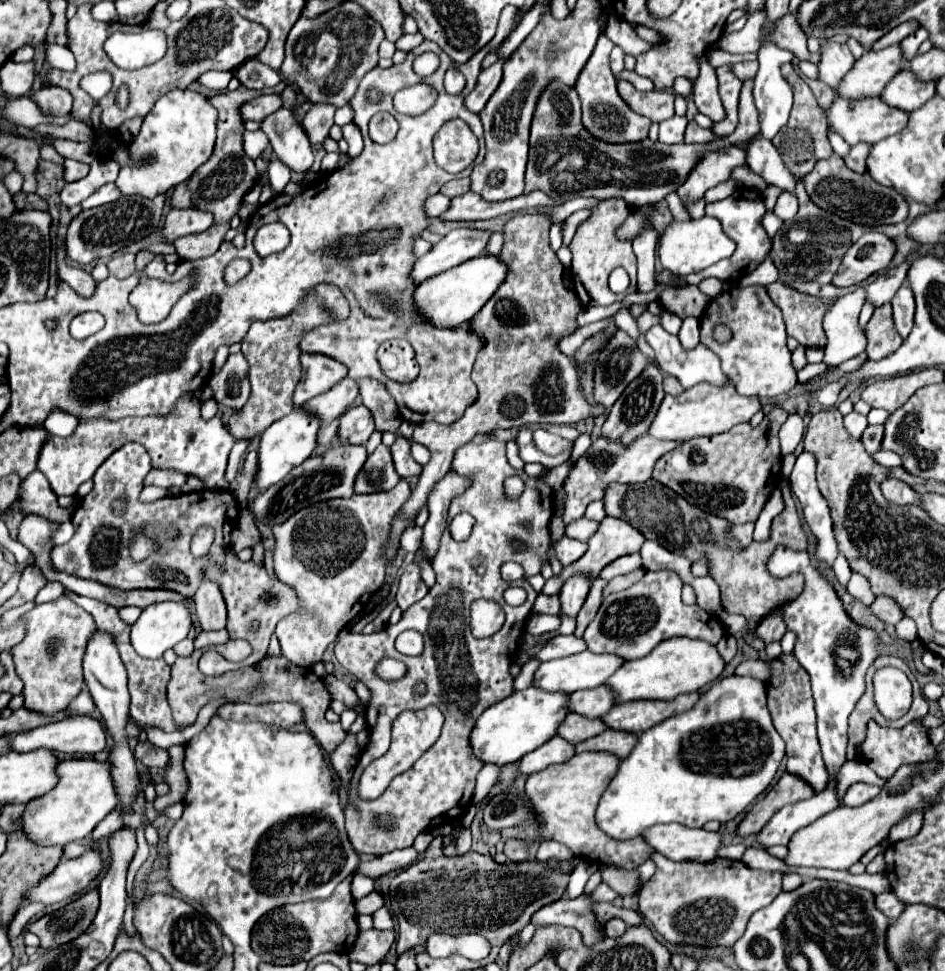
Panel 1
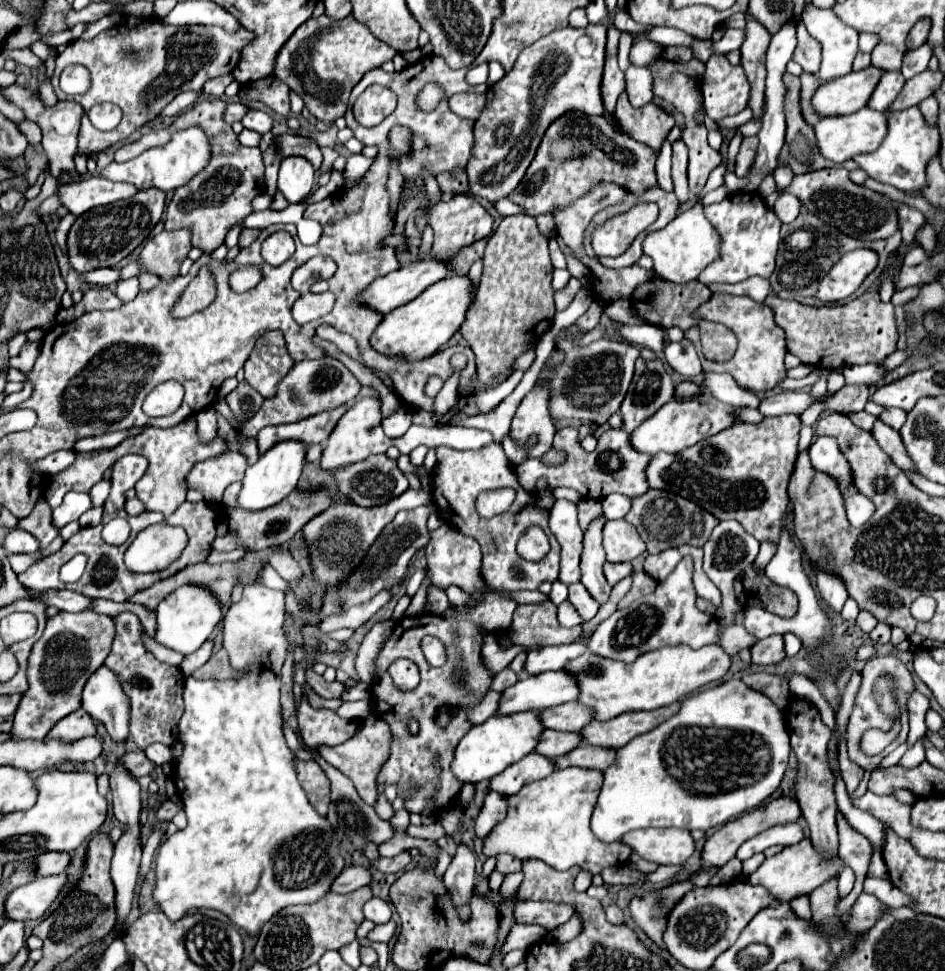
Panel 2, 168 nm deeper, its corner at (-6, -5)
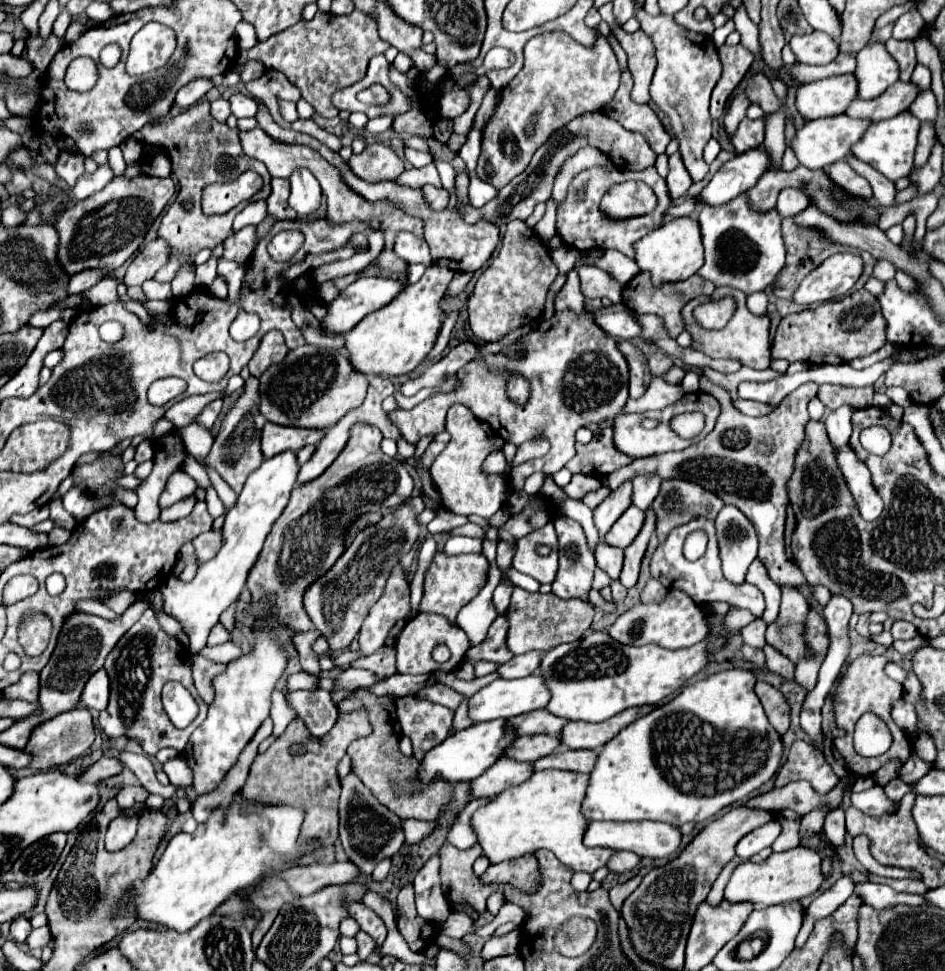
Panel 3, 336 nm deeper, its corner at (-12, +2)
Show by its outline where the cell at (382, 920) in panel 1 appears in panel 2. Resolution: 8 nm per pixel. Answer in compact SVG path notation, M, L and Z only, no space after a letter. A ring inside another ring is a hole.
M390 920L386 924L374 926L374 930L368 934L368 940L374 940L374 942L390 942L390 938L394 936L394 932L396 932L396 922Z

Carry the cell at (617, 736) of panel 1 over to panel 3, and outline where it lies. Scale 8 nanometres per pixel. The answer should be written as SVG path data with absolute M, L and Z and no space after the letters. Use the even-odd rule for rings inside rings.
M558 749L548 757L542 757L532 763L534 771L544 769L562 769L562 771L574 771L574 773L590 773L594 767L596 753L594 751L566 751Z

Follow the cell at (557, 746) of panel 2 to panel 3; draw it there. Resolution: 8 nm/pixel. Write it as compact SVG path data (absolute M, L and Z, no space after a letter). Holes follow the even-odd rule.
M532 735L516 739L510 747L504 749L502 757L522 761L522 763L534 763L536 759L542 759L558 749L558 737L552 735Z

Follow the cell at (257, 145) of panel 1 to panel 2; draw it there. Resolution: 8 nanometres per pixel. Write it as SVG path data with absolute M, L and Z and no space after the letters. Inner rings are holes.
M242 130L242 134L238 136L240 138L240 144L242 146L260 146L260 140L262 140L262 134L258 132L252 132L252 130Z

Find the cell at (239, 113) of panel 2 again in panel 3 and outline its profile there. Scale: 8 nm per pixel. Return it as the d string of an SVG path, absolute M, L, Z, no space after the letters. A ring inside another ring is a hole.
M216 99L212 101L212 109L210 109L212 117L218 119L218 121L226 121L228 115L230 115L230 105L226 103L226 99Z

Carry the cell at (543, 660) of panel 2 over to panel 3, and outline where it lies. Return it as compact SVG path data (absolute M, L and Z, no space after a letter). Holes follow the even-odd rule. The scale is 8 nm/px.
M530 651L530 655L520 655L520 657L512 657L508 663L500 665L496 669L500 679L518 679L518 677L528 677L538 669L538 659L542 655Z

